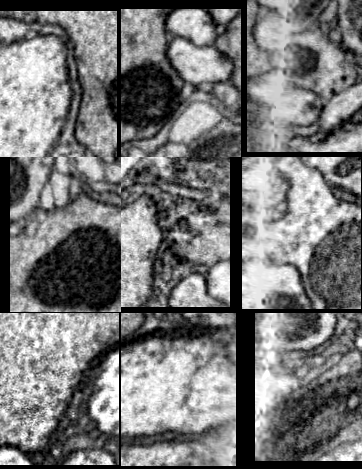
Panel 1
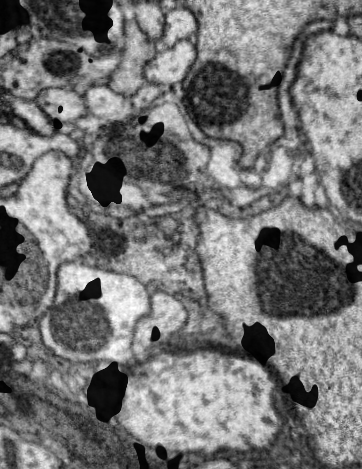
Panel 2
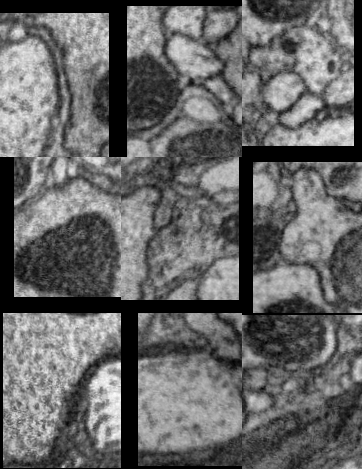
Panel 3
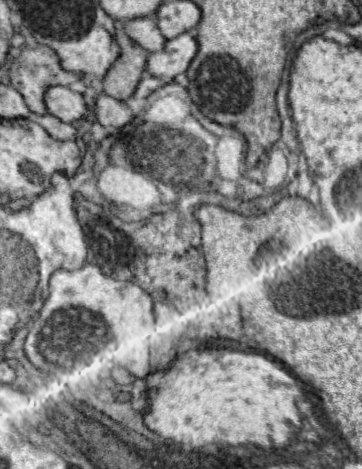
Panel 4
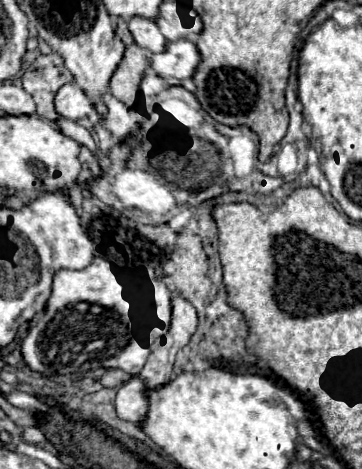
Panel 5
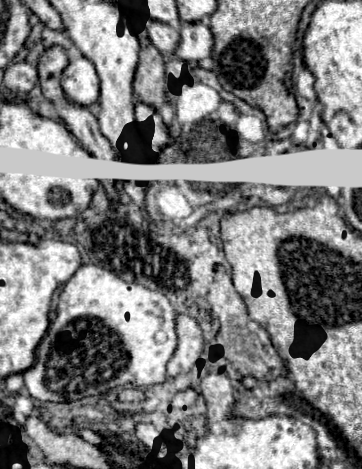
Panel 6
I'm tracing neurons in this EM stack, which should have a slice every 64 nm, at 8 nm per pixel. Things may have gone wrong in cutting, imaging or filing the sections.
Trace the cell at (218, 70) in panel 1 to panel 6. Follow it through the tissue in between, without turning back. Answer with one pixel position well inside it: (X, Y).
(199, 40)

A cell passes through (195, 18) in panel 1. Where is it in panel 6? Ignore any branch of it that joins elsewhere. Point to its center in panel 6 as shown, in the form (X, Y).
(193, 0)

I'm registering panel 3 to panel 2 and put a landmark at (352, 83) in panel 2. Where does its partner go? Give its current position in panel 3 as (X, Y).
(7, 94)

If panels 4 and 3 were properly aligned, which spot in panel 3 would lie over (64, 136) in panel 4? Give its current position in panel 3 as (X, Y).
(282, 124)

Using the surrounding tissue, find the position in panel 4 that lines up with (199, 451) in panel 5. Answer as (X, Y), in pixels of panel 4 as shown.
(204, 429)

